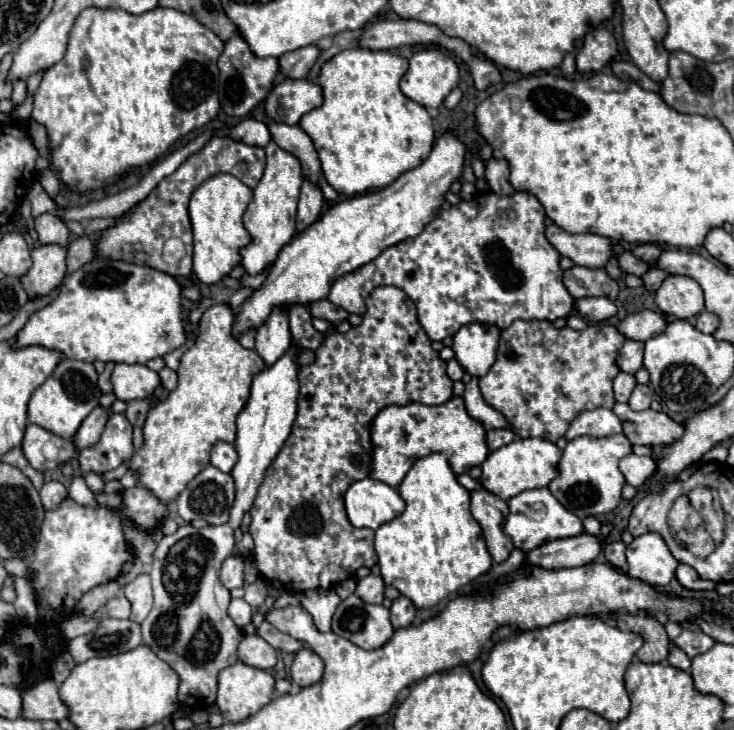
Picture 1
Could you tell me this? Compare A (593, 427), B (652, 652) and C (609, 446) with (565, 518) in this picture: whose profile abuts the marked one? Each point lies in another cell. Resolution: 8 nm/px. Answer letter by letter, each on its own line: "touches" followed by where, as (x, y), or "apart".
A: apart
B: apart
C: touches (563, 505)

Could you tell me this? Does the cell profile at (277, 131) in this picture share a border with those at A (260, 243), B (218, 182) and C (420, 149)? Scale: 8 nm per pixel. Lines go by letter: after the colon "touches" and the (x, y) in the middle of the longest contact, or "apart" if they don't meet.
A: touches (293, 154)
B: apart
C: touches (313, 146)

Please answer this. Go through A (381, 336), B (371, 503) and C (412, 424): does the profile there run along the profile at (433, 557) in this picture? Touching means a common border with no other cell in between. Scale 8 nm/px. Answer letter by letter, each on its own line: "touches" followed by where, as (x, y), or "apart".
A: touches (374, 546)
B: touches (400, 514)
C: touches (427, 456)

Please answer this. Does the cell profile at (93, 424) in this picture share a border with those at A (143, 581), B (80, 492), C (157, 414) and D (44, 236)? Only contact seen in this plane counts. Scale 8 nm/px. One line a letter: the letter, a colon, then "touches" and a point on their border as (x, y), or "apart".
A: apart
B: apart
C: apart
D: apart

